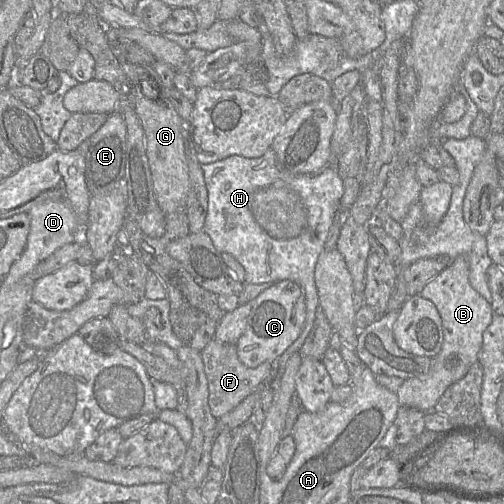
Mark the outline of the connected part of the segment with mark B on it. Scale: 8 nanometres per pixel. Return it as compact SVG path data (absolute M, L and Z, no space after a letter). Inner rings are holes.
M462 255L451 260L444 270L426 284L420 295L433 302L441 316L444 335L442 349L433 358L426 377L406 379L396 394L400 405L426 411L435 407L445 390L463 378L479 360L483 332L491 324L494 312L491 304L470 284L469 262Z

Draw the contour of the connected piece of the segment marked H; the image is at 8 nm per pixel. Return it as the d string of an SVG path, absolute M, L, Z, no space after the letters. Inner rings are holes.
M272 147L269 148L266 151L266 153L259 158L246 158L238 155L229 156L223 160L219 160L214 163L210 163L206 165L203 164L202 170L204 173L204 179L208 191L208 210L207 210L207 215L205 218L203 230L209 235L209 237L213 242L213 245L220 253L225 252L231 254L244 267L246 272L244 283L263 284L263 283L270 282L274 284L276 282L280 282L283 280L291 280L300 284L305 291L306 320L305 320L304 328L300 333L300 335L298 336L298 338L294 341L294 343L292 343L281 356L279 356L275 361L272 362L273 368L272 368L271 375L269 377L269 381L267 383L269 384L272 379L281 379L286 369L288 360L291 358L291 356L294 353L300 351L303 343L307 339L314 325L314 321L316 318L316 310L320 306L318 289L315 283L315 268L316 268L318 258L321 252L325 248L325 241L328 237L331 224L334 220L336 213L339 210L340 199L344 193L343 181L339 176L337 168L332 164L326 166L322 171L320 171L317 174L299 174L299 175L291 174L279 167L276 153L272 149Z

